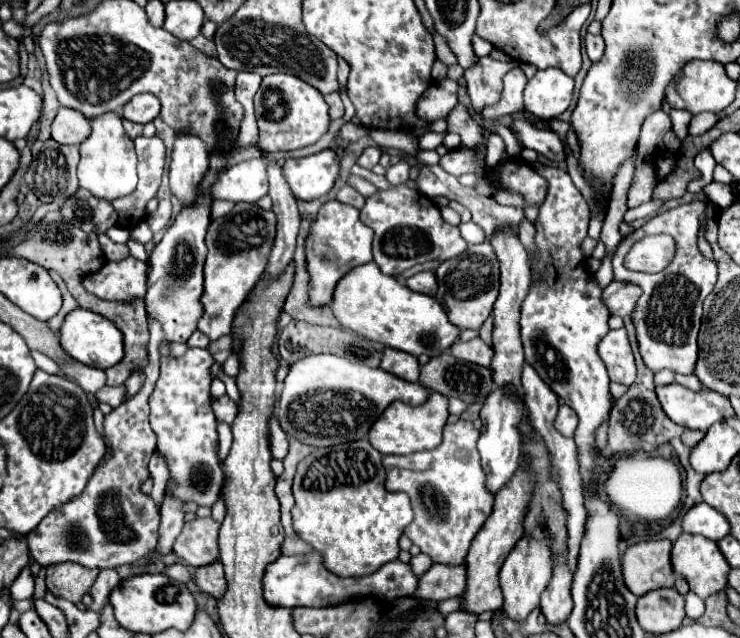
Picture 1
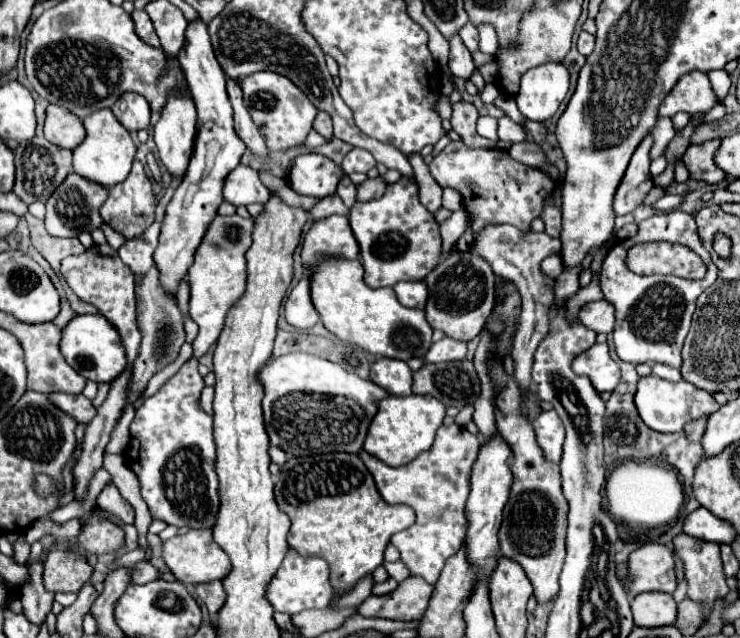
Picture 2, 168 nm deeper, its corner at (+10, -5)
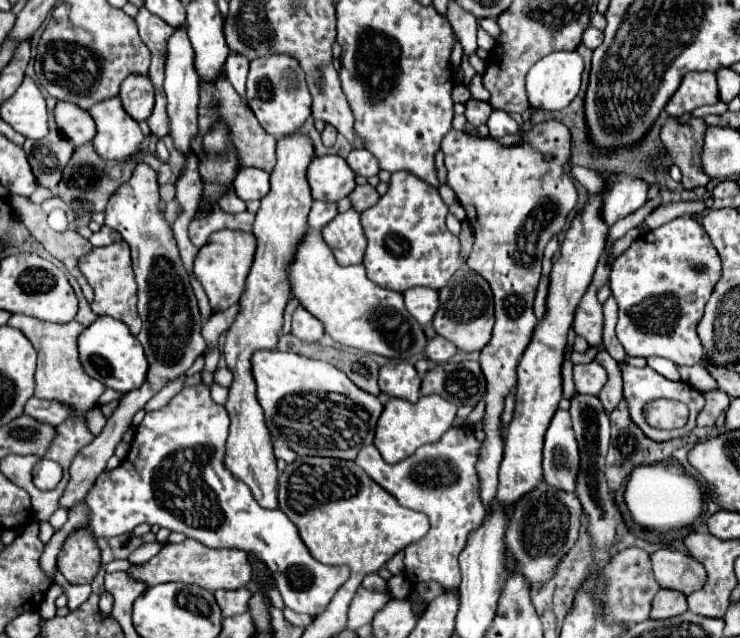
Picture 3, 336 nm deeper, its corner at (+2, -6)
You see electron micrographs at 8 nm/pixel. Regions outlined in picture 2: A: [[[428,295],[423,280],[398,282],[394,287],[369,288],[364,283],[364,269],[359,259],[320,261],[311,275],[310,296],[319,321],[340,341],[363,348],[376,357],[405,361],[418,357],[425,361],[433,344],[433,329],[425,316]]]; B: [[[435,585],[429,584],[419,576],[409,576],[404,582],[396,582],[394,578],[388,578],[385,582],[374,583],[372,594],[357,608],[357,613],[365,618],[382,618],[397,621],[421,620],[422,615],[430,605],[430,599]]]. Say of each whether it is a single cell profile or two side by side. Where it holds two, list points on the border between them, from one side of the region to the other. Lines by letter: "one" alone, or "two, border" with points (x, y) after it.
A: two, border (393, 287), (395, 296), (401, 303), (407, 307), (424, 309)
B: two, border (399, 583), (390, 592), (372, 594)

